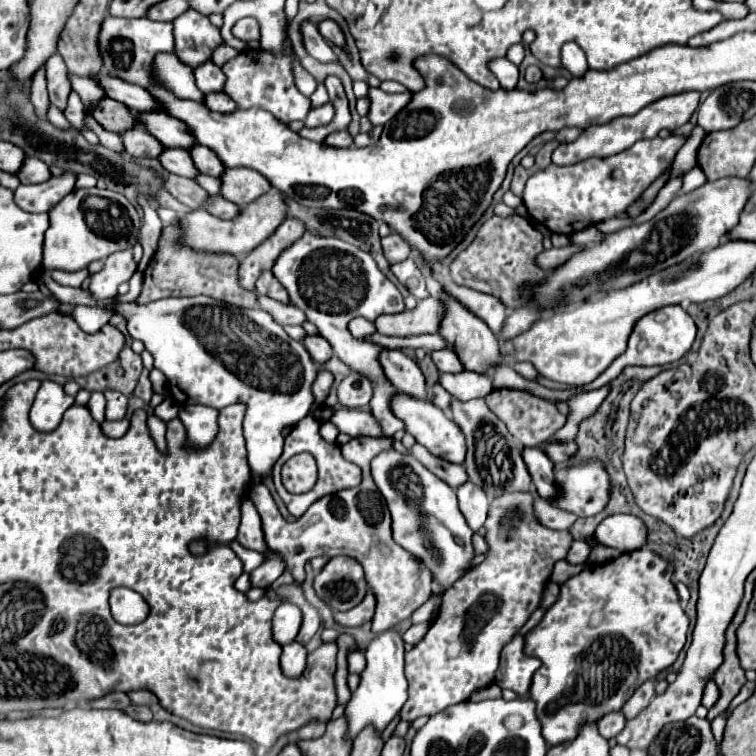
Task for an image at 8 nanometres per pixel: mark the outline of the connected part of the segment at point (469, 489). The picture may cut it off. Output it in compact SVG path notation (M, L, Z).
M465 482L455 492L459 498L459 510L463 512L469 528L477 532L485 524L485 518L487 518L487 508L489 508L487 494L483 494L483 490L479 490L479 486L471 482Z

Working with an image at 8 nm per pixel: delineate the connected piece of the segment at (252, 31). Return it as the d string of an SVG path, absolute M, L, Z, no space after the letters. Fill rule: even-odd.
M243 18L233 26L233 34L245 42L259 40L259 24L253 18Z

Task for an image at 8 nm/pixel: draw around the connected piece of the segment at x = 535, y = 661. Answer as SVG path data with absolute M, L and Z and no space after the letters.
M515 636L507 646L503 646L499 670L495 672L495 684L499 684L501 688L509 688L525 698L531 686L531 678L541 662L539 658L523 654L523 644L523 636Z

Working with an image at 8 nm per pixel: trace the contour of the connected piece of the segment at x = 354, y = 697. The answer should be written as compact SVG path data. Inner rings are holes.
M383 632L381 636L377 636L365 650L365 670L359 674L359 686L355 692L351 692L351 698L345 704L345 712L343 718L347 720L347 740L353 740L359 730L373 726L375 732L383 732L387 728L387 724L397 716L397 712L401 710L401 706L407 700L407 678L403 674L403 656L405 656L405 648L403 648L403 638L395 632Z

